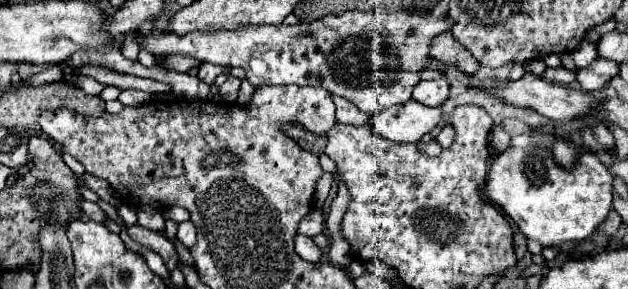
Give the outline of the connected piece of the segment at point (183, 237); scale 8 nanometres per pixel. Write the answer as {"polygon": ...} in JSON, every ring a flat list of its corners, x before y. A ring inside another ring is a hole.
{"polygon":[[185,221,185,223,179,223,179,231,177,231,177,239,185,245,185,247,191,247,193,241,195,241,195,225,193,221]]}

